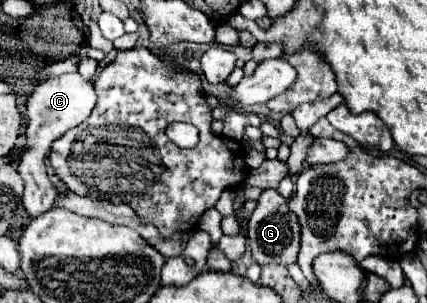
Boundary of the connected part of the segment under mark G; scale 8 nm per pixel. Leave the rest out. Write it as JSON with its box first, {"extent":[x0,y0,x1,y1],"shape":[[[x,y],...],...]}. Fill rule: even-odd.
{"extent":[248,189,300,267],"shape":[[[278,189],[262,191],[258,205],[252,213],[252,219],[248,223],[248,241],[250,241],[252,257],[258,265],[280,263],[288,267],[296,263],[300,251],[300,221],[298,215],[288,207],[288,199],[282,197]]]}

